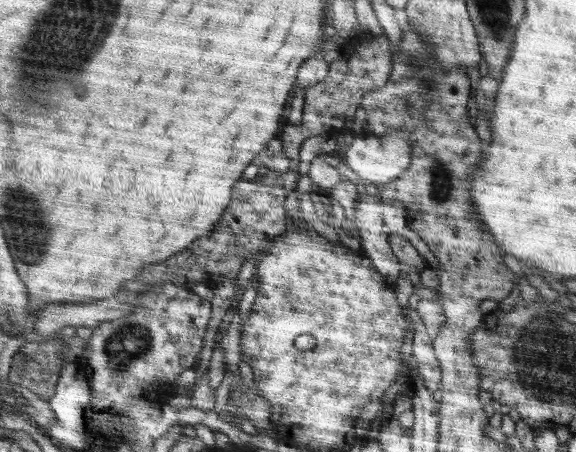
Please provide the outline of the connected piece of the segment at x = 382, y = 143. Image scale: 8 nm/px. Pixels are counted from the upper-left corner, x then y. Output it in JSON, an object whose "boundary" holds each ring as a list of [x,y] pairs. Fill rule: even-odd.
{"boundary":[[[398,129],[390,134],[374,136],[357,133],[353,142],[343,150],[344,163],[351,167],[363,180],[377,185],[391,183],[395,178],[402,177],[411,161],[411,140],[405,132]]]}

